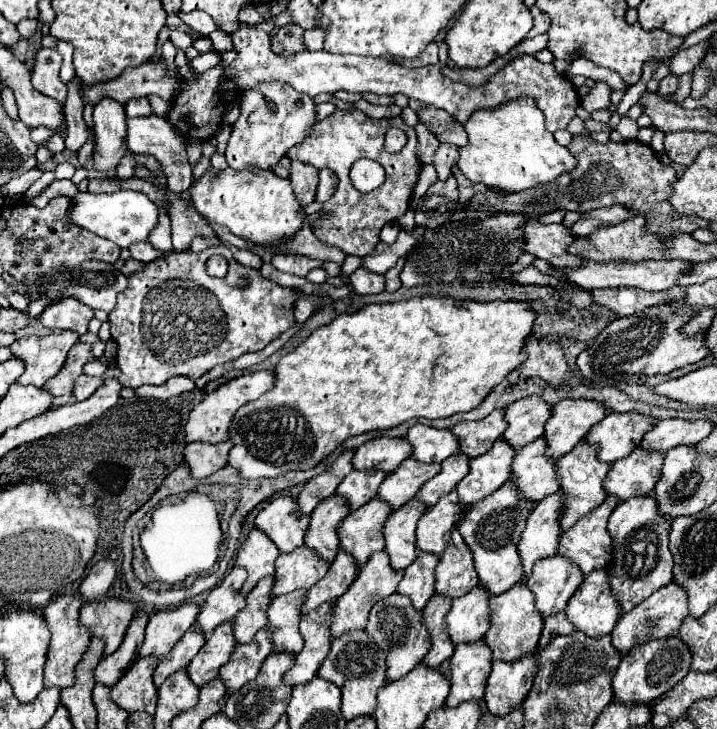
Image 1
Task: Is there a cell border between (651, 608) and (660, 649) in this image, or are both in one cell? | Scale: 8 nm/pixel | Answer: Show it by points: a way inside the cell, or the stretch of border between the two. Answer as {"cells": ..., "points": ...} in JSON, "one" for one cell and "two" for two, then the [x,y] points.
{"cells":"two","points":[[622,657],[627,656],[636,647],[648,644],[650,641],[669,639],[671,636],[678,635]]}

